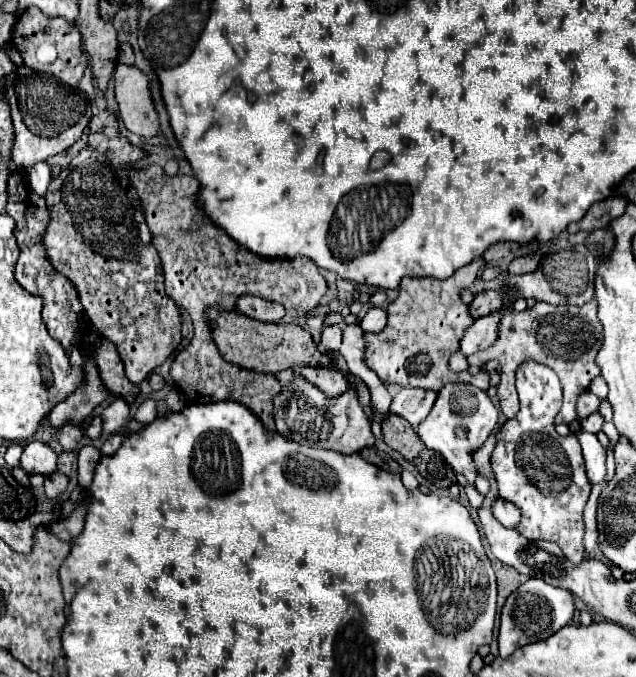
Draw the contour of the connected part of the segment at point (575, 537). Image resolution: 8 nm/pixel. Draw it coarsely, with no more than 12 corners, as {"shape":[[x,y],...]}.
{"shape":[[516,372],[520,412],[496,432],[516,530],[584,560],[582,448],[554,430],[556,372]]}

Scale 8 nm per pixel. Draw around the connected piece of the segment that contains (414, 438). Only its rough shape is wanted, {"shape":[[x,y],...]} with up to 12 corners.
{"shape":[[402,416],[382,420],[384,442],[430,476],[434,452]]}

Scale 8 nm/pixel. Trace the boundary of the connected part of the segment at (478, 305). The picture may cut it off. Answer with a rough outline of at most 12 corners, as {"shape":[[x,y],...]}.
{"shape":[[480,292],[470,304],[472,318],[502,306],[500,292]]}

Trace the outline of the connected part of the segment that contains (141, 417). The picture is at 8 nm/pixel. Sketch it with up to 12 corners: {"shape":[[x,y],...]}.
{"shape":[[146,400],[134,416],[140,424],[157,418],[156,402]]}

